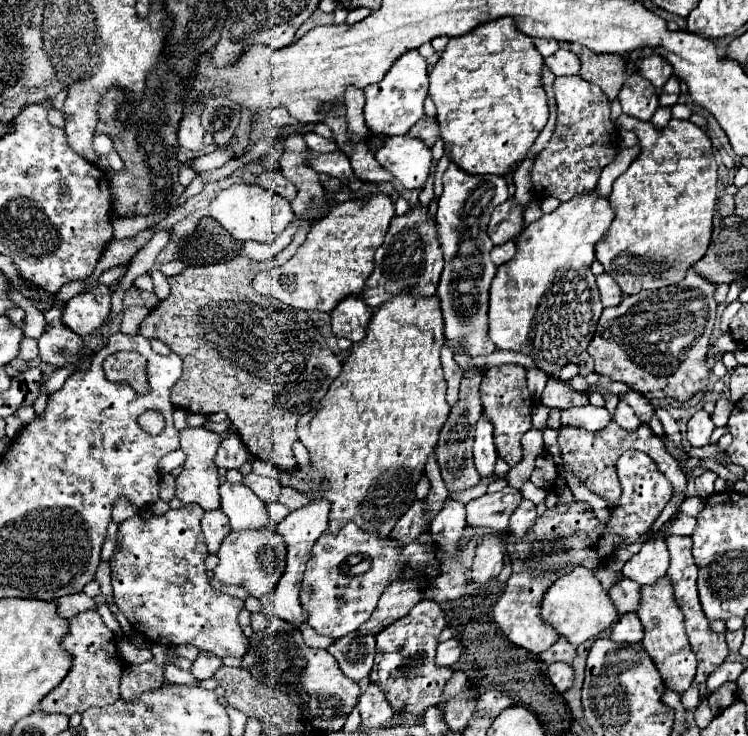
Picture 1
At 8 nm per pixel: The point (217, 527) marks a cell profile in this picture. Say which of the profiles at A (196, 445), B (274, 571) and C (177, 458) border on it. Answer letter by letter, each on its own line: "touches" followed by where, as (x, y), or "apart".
A: touches (212, 509)
B: touches (221, 542)
C: apart

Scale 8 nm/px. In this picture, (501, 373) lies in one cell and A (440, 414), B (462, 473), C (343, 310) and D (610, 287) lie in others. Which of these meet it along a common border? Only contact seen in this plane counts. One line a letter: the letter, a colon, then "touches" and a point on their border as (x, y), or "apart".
A: apart
B: touches (481, 392)
C: apart
D: apart

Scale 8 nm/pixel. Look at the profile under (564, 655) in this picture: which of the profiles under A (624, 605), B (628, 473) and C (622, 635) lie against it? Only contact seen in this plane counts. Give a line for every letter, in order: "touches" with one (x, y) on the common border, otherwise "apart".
A: apart
B: touches (550, 647)
C: apart

